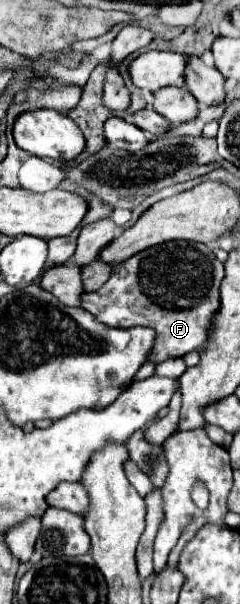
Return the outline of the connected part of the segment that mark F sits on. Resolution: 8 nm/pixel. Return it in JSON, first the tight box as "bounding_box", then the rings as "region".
{"bounding_box":[82,241,224,363],"region":[[[168,241],[150,249],[136,253],[134,257],[126,259],[124,263],[114,265],[112,277],[108,283],[94,291],[82,295],[82,307],[90,311],[100,323],[110,328],[130,329],[136,326],[152,327],[156,329],[156,345],[150,355],[150,361],[162,363],[172,357],[184,357],[192,351],[202,351],[204,343],[208,341],[208,327],[212,327],[212,315],[220,309],[220,283],[224,279],[224,265],[216,259],[212,249],[204,243],[192,241]]]}

